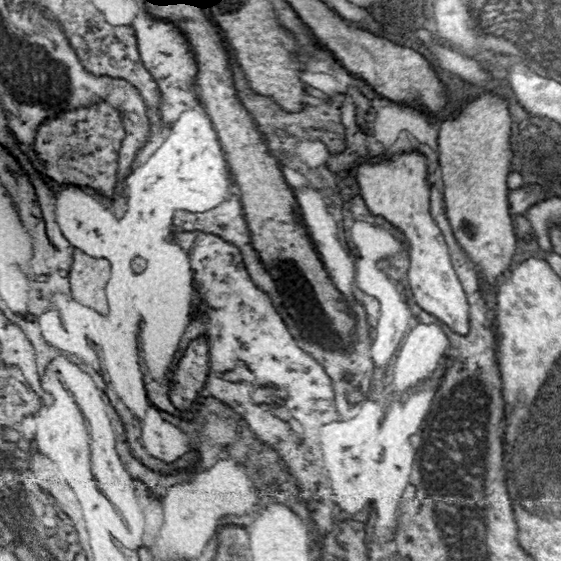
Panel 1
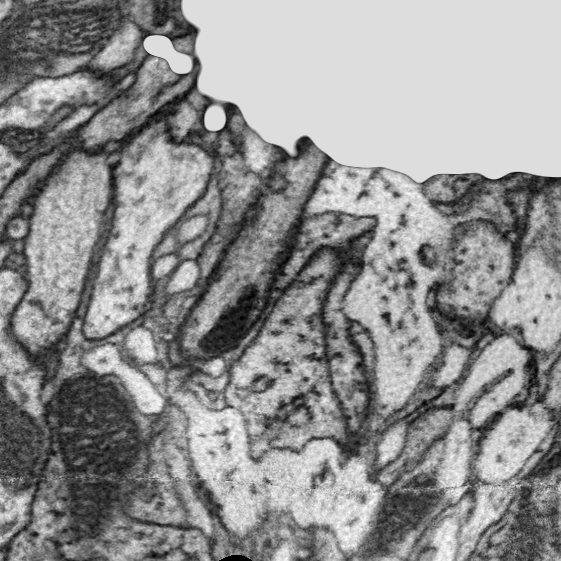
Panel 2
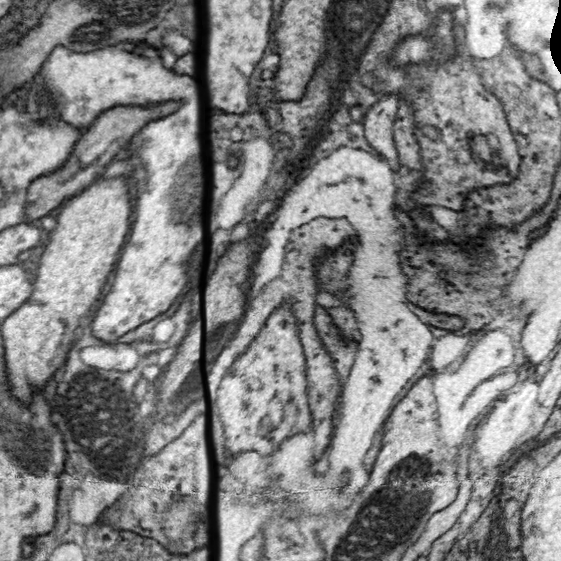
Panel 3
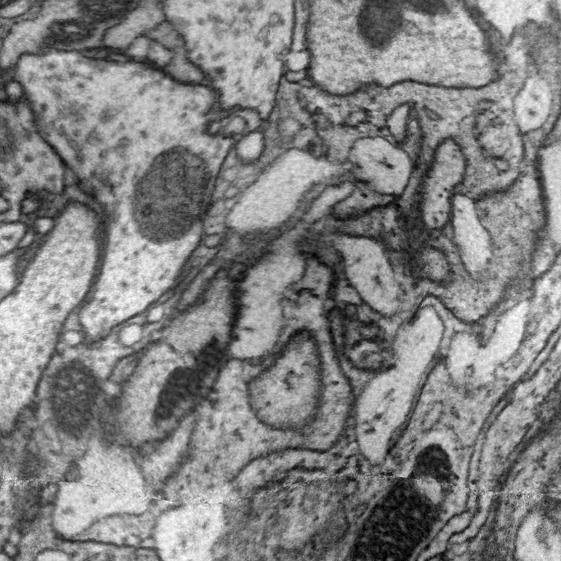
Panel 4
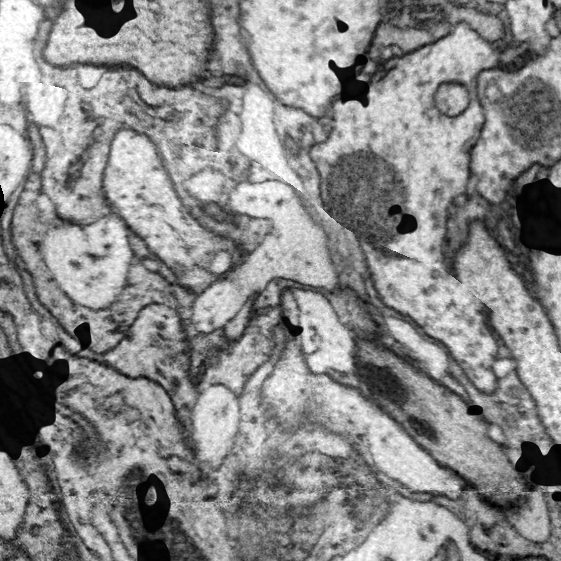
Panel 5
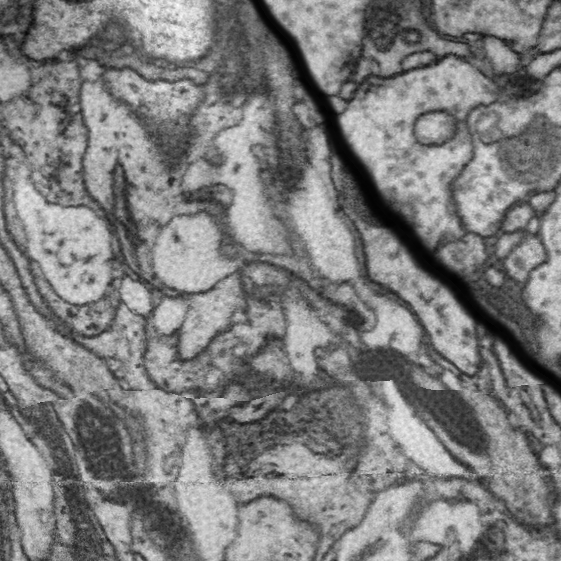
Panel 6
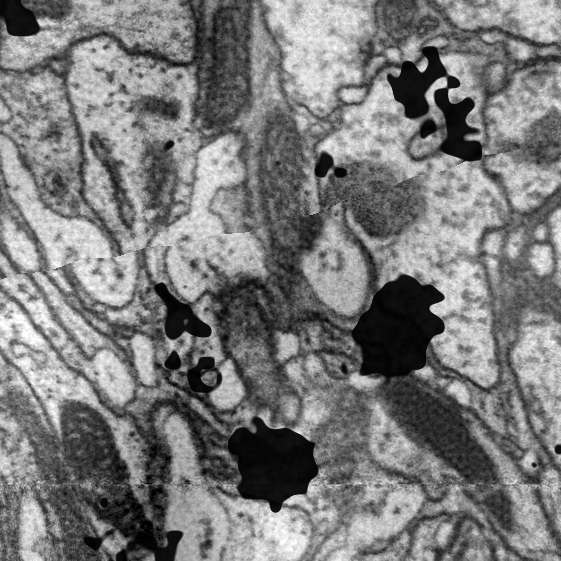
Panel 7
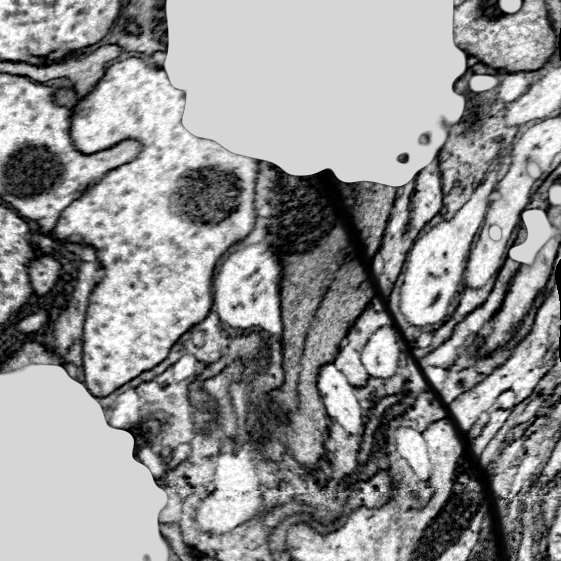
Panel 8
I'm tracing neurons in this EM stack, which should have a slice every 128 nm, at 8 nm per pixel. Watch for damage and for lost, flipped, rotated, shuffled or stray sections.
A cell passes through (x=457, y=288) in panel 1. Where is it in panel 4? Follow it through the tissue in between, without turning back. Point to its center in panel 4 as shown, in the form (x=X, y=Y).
(x=140, y=147)

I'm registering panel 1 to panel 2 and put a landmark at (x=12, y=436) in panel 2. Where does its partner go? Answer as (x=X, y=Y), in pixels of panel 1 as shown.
(x=543, y=450)

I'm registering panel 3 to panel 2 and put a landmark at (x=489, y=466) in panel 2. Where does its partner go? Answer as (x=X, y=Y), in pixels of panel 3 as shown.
(x=475, y=460)

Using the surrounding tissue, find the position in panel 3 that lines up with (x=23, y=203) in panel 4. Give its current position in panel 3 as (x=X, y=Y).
(x=37, y=203)

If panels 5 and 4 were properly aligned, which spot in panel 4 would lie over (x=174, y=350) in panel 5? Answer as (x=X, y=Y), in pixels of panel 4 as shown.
(x=421, y=343)

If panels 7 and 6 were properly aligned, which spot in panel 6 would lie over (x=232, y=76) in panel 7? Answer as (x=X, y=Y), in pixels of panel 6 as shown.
(x=239, y=63)

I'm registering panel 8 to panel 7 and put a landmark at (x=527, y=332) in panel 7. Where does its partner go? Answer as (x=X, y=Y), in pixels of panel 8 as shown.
(x=58, y=337)

